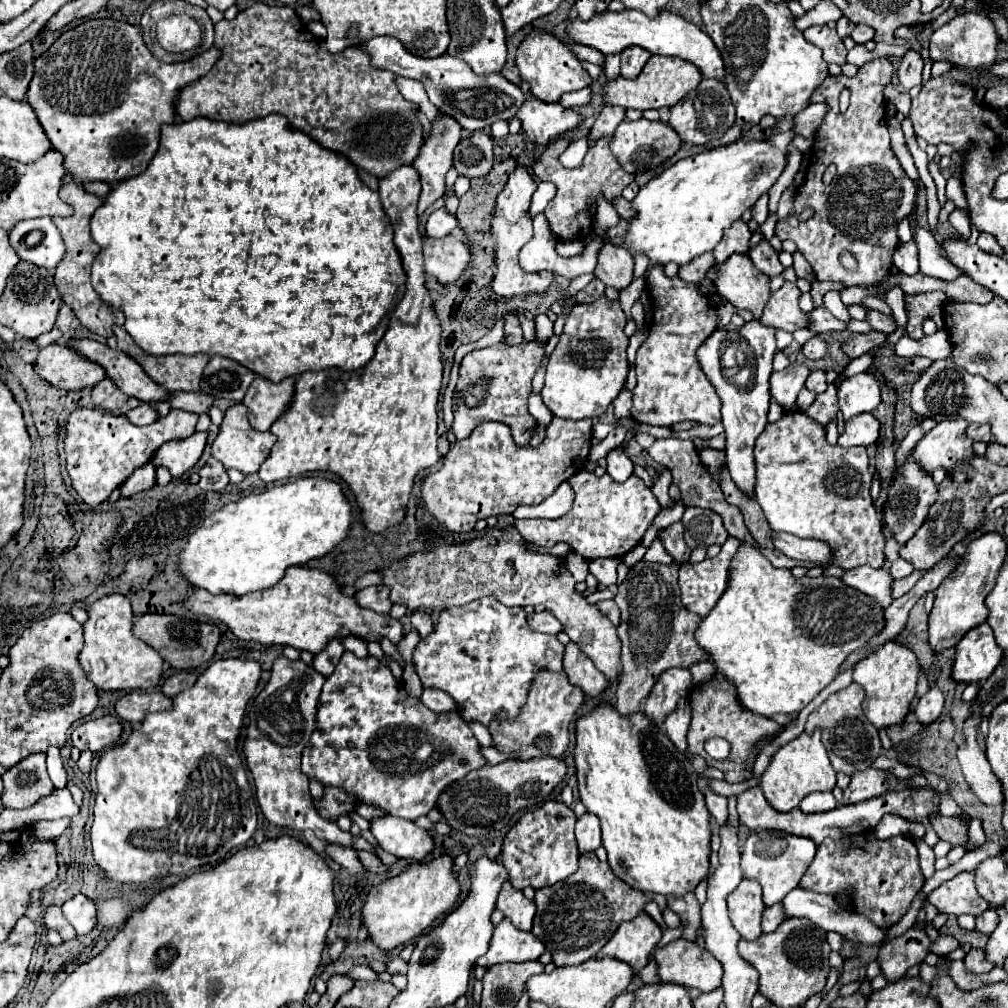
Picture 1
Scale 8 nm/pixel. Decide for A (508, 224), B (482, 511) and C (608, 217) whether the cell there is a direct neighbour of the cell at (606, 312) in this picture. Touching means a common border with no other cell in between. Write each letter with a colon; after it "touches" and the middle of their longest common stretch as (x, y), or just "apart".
A: apart
B: touches (571, 419)
C: apart

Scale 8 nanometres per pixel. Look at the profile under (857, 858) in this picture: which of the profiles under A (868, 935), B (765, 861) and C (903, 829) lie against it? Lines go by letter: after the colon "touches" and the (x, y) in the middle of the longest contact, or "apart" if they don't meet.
A: touches (866, 918)
B: touches (808, 865)
C: touches (890, 837)

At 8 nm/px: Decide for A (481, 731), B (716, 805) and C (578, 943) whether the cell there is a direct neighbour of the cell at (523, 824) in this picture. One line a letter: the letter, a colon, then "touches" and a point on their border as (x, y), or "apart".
A: apart
B: apart
C: touches (563, 878)

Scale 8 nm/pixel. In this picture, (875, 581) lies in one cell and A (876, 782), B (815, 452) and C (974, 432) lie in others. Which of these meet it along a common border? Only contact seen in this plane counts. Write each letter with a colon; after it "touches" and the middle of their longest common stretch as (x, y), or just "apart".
A: apart
B: touches (865, 565)
C: apart

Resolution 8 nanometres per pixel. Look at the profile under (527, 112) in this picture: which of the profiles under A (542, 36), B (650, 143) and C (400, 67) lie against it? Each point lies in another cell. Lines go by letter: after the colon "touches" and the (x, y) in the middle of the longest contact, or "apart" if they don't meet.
A: touches (545, 101)
B: apart
C: touches (519, 109)

